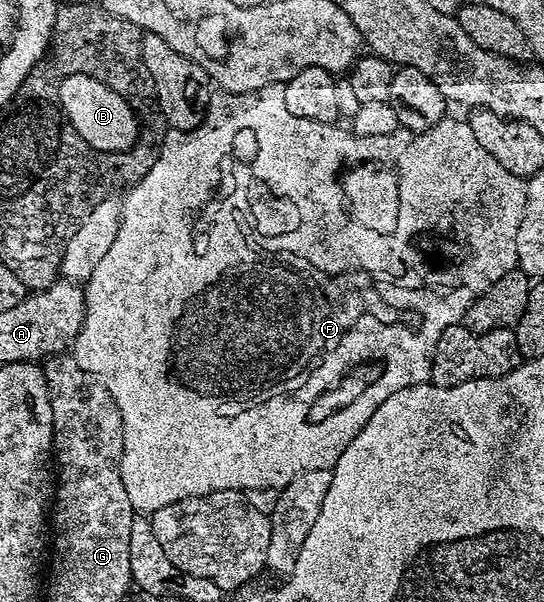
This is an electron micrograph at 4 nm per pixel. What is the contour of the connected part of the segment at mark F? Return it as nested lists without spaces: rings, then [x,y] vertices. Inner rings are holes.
[[[269,84],[268,87],[260,88],[257,92],[225,92],[220,90],[215,94],[216,97],[213,95],[207,101],[204,109],[204,120],[197,128],[188,132],[168,130],[163,133],[162,139],[164,141],[160,144],[160,153],[157,154],[156,161],[149,166],[148,173],[145,171],[141,175],[137,184],[133,184],[127,189],[127,192],[129,191],[128,197],[123,197],[122,200],[120,225],[114,242],[110,245],[110,250],[106,250],[102,262],[98,262],[98,266],[94,266],[94,274],[86,282],[82,330],[76,335],[76,340],[70,349],[70,355],[78,362],[78,366],[82,366],[82,370],[106,381],[110,394],[122,414],[122,426],[124,427],[124,453],[120,463],[122,486],[126,486],[126,494],[130,498],[133,509],[140,514],[151,514],[157,512],[162,506],[170,506],[170,502],[178,502],[191,496],[204,496],[207,492],[217,492],[218,490],[230,490],[231,488],[237,490],[275,488],[279,490],[285,488],[294,477],[306,470],[332,468],[338,462],[338,458],[342,458],[342,450],[346,450],[346,446],[350,446],[350,442],[354,442],[354,438],[362,430],[362,426],[366,426],[370,414],[374,414],[376,405],[380,403],[385,394],[397,392],[415,384],[427,384],[431,381],[432,351],[436,348],[438,338],[451,324],[461,323],[468,307],[491,284],[498,282],[498,278],[502,278],[502,274],[517,267],[516,239],[518,238],[518,226],[522,226],[522,214],[526,206],[528,185],[521,177],[510,174],[510,170],[506,170],[506,166],[502,166],[502,162],[498,162],[498,158],[494,158],[494,154],[490,154],[478,143],[478,138],[474,138],[474,130],[470,130],[467,119],[451,120],[451,118],[445,118],[434,126],[430,126],[430,130],[425,132],[411,132],[409,128],[398,127],[388,134],[374,134],[374,138],[366,138],[365,136],[355,136],[347,127],[339,128],[341,125],[336,122],[331,124],[314,122],[310,118],[298,118],[294,114],[290,114],[290,110],[286,110],[281,85],[278,84]],[[384,196],[388,196],[388,216],[396,216],[396,224],[392,224],[392,228],[380,228],[380,220],[376,220],[376,212],[380,212],[380,208],[384,208]],[[380,240],[384,240],[384,244],[388,244],[388,248],[384,248],[384,252],[392,252],[392,260],[396,260],[396,268],[400,268],[400,276],[404,276],[404,280],[408,280],[408,276],[412,276],[412,280],[416,280],[416,284],[420,284],[420,280],[424,280],[424,284],[428,284],[428,288],[436,288],[436,284],[440,284],[440,276],[444,276],[444,284],[452,284],[452,288],[448,288],[448,304],[444,304],[444,308],[420,308],[420,304],[416,304],[416,308],[412,308],[412,304],[404,304],[404,300],[408,300],[408,296],[404,296],[404,292],[400,292],[400,288],[388,288],[388,284],[380,284]],[[336,383],[344,384],[344,396],[352,403],[344,412],[344,424],[315,424],[314,421],[308,420],[310,404],[330,403],[332,392],[328,388]]]

